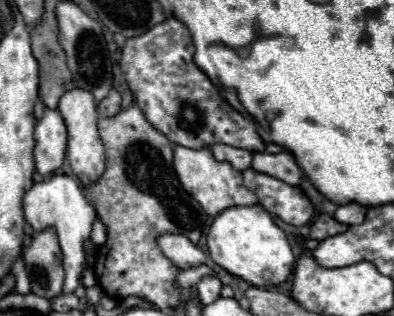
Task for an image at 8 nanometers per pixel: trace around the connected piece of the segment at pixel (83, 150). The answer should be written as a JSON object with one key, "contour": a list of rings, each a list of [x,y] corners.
{"contour":[[[81,88],[67,90],[59,100],[59,112],[67,124],[67,134],[69,134],[67,160],[73,168],[73,172],[77,174],[77,178],[81,180],[81,184],[91,186],[93,182],[97,182],[97,178],[101,178],[101,174],[105,170],[105,148],[99,138],[99,128],[97,128],[99,114],[95,108],[93,94],[89,94],[87,90],[81,90]]]}

